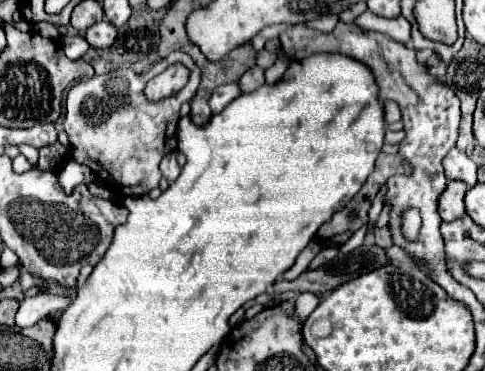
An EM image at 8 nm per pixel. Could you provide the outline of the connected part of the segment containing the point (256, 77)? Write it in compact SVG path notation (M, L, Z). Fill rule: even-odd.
M252 67L248 69L242 77L240 77L240 87L244 93L250 93L254 89L258 89L264 83L264 69L262 67Z

